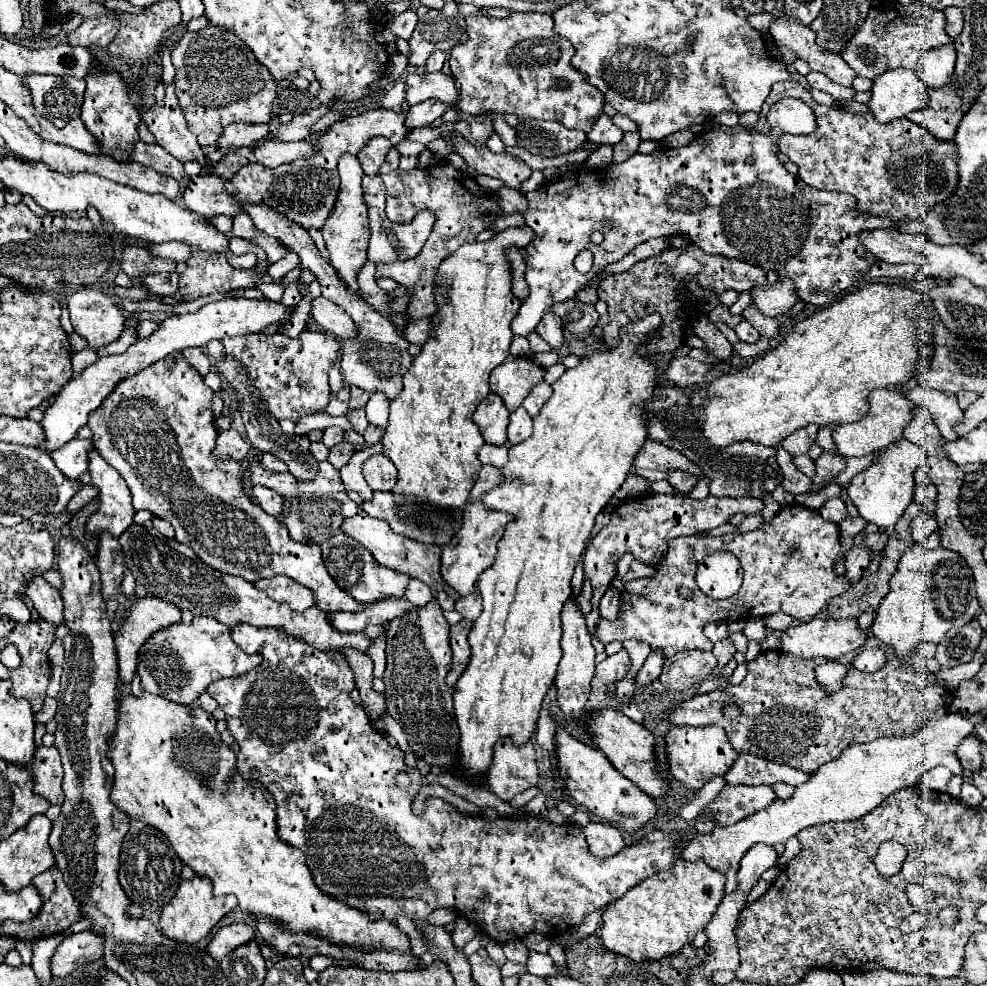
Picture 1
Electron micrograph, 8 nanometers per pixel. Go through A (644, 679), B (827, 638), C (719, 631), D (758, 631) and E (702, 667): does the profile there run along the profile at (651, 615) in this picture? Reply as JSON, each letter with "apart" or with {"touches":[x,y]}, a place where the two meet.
{"A":{"touches":[659,652]},"B":{"touches":[808,620]},"C":{"touches":[706,624]},"D":{"touches":[754,618]},"E":{"touches":[689,649]}}

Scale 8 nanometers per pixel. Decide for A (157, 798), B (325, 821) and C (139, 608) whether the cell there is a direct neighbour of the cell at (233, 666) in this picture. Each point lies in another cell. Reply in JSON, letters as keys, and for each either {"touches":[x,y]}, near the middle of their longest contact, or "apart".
{"A":{"touches":[169,699]},"B":{"touches":[242,651]},"C":{"touches":[148,639]}}

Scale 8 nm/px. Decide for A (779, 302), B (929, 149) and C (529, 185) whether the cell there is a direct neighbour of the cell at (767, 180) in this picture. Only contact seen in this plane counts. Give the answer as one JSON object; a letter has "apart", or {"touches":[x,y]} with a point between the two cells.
{"A":{"touches":[793,286]},"B":{"touches":[846,193]},"C":{"touches":[536,188]}}

